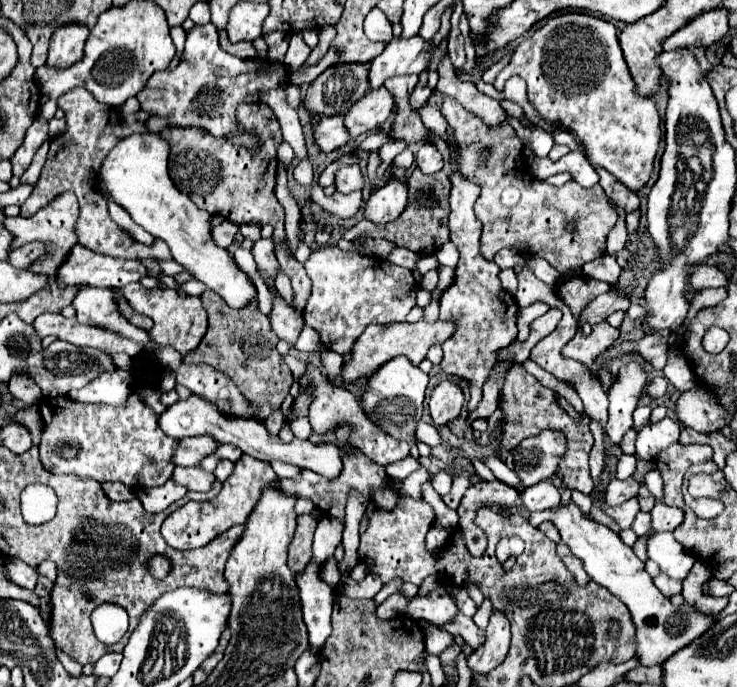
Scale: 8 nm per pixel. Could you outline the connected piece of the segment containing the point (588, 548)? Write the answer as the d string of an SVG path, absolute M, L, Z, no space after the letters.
M572 500L568 504L558 504L552 510L544 512L532 512L529 522L532 526L539 526L544 520L550 520L558 530L562 532L564 544L572 550L574 556L578 556L584 564L584 570L588 576L608 588L614 596L618 596L630 610L632 620L636 624L636 642L638 642L638 658L642 660L642 666L654 666L662 664L670 654L678 652L682 646L696 640L710 624L712 616L704 616L702 612L690 608L690 622L670 622L674 608L668 598L660 594L660 590L654 586L648 572L644 572L644 562L634 554L630 546L626 546L616 532L612 532L608 526L598 524L588 514L584 514Z

